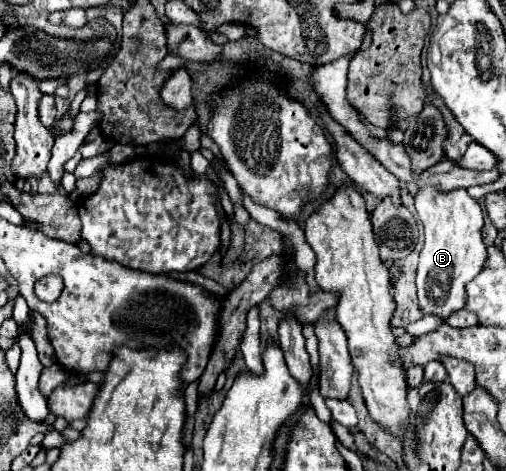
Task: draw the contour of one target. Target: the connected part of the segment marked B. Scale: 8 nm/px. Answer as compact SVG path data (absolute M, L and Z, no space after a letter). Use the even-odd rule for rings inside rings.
M434 185L416 193L416 211L424 225L424 247L418 263L418 301L422 313L434 313L446 319L452 311L462 309L466 301L466 283L478 275L486 261L486 245L482 241L484 211L466 189L440 191Z

